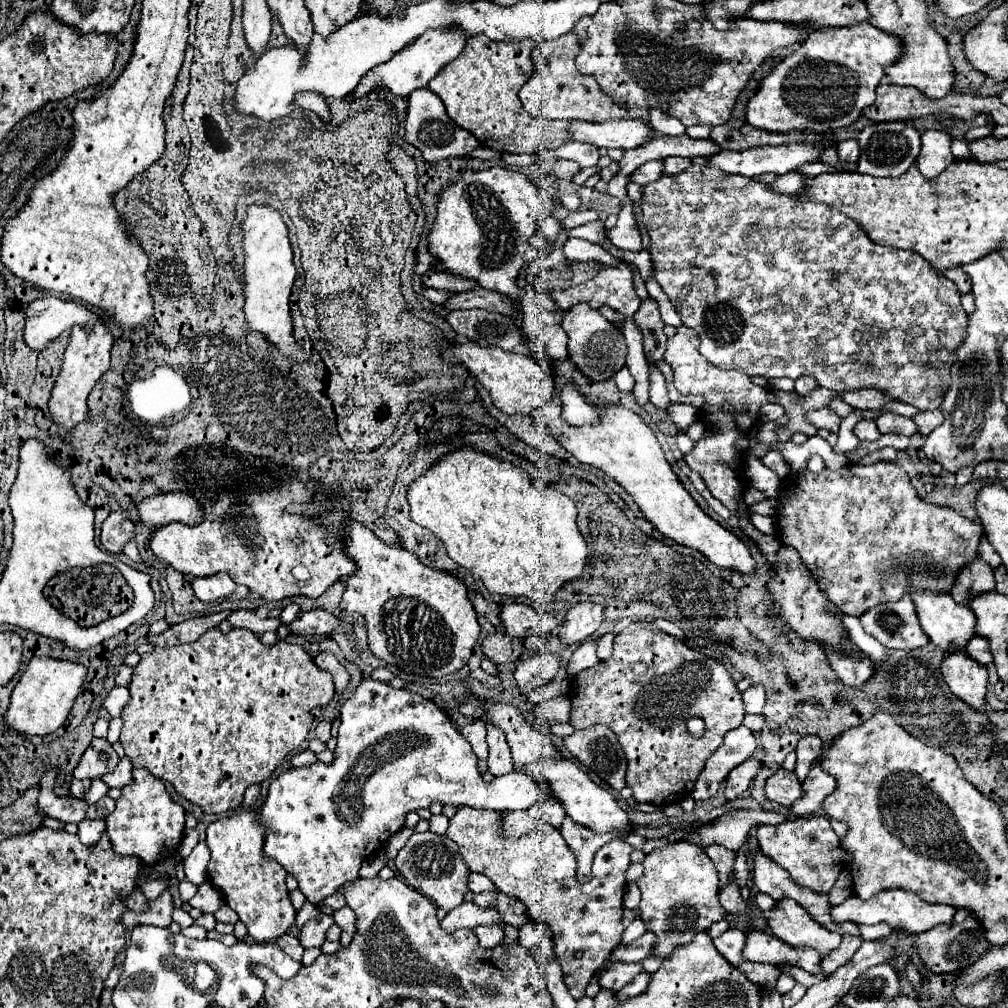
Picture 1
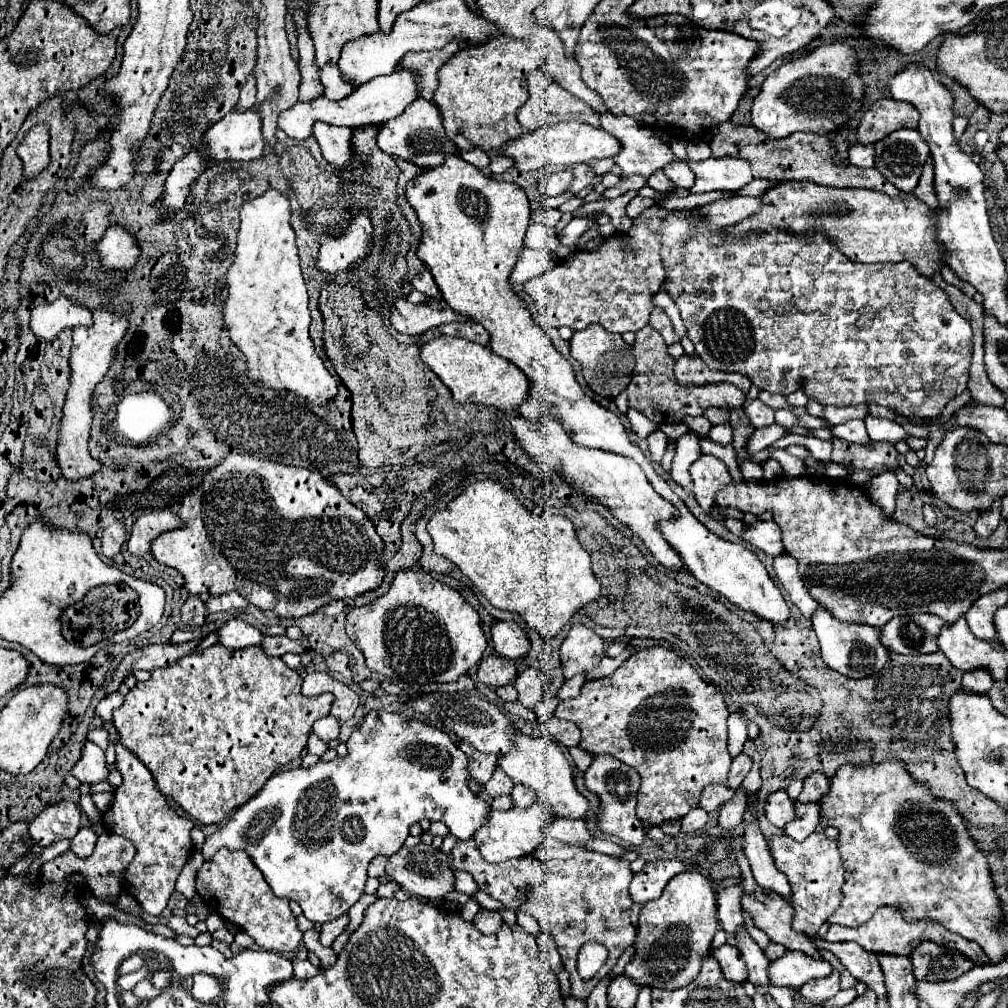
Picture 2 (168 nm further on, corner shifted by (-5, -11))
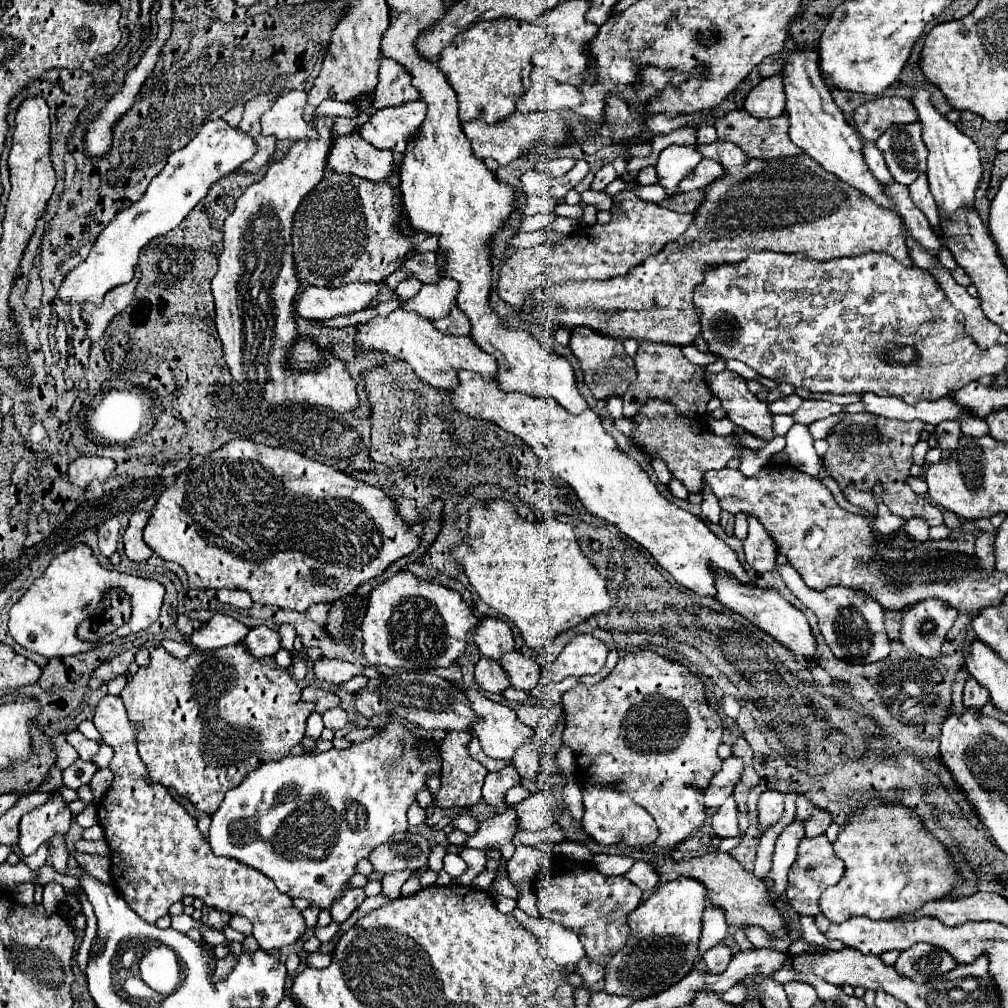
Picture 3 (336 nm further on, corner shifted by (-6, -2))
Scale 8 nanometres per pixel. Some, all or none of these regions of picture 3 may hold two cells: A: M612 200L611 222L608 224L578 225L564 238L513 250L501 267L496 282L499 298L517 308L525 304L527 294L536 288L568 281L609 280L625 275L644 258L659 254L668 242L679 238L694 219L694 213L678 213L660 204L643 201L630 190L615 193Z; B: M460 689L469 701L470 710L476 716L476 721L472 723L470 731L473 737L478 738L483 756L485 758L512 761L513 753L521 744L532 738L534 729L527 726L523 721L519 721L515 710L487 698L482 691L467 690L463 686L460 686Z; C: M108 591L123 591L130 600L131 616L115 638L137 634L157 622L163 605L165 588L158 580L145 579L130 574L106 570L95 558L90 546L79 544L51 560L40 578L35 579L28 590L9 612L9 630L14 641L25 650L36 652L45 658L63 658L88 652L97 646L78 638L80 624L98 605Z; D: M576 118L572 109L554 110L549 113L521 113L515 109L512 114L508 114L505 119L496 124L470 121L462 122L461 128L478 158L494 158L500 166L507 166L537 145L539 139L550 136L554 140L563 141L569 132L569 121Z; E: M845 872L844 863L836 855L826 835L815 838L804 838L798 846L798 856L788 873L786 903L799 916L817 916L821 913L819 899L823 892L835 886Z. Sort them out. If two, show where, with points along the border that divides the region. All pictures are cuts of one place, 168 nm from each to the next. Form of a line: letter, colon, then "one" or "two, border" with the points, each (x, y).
A: one
B: one
C: one
D: one
E: one

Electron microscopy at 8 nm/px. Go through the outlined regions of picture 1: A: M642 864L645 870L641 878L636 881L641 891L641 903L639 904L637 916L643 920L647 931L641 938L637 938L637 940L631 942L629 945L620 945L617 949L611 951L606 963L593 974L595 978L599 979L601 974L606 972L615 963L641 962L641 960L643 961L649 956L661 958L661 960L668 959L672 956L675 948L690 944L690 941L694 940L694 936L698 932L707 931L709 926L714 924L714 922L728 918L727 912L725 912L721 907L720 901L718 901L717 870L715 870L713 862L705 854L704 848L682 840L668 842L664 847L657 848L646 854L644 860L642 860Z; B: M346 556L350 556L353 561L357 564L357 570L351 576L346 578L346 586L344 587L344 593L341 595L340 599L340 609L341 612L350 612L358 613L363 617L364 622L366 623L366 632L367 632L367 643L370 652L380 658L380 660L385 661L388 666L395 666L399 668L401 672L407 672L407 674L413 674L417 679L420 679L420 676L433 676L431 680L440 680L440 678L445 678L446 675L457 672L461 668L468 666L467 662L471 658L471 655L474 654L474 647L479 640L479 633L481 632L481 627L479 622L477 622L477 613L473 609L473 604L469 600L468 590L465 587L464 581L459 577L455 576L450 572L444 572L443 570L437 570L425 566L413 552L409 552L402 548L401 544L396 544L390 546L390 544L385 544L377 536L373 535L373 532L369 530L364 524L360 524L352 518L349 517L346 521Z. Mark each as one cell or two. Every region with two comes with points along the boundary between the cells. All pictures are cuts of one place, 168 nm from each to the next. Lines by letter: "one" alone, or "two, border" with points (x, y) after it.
A: two, border (647, 931), (654, 935), (654, 943), (650, 949), (650, 955)
B: one

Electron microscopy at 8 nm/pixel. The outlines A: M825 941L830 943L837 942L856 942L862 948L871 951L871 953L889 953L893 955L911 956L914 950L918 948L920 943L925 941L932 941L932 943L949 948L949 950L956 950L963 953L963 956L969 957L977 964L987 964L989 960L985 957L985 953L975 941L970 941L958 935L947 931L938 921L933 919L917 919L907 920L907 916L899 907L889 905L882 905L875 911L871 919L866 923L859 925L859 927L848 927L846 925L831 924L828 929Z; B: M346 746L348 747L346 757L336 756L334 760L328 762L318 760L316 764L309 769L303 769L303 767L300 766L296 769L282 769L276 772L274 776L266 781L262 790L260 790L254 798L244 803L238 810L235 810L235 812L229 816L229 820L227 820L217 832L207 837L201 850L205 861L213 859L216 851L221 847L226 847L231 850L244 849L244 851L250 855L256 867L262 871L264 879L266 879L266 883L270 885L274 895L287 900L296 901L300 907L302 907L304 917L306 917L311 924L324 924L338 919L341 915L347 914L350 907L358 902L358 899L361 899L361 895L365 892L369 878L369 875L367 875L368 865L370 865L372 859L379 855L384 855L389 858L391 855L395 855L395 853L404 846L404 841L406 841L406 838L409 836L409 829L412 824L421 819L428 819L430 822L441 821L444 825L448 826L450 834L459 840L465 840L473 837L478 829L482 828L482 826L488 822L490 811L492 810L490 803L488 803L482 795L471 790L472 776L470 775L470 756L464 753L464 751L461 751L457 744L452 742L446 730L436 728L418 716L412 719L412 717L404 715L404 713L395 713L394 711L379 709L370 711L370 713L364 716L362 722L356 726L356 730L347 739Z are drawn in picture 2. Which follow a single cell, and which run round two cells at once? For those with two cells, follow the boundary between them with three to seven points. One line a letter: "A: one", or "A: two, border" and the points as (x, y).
A: one
B: one

